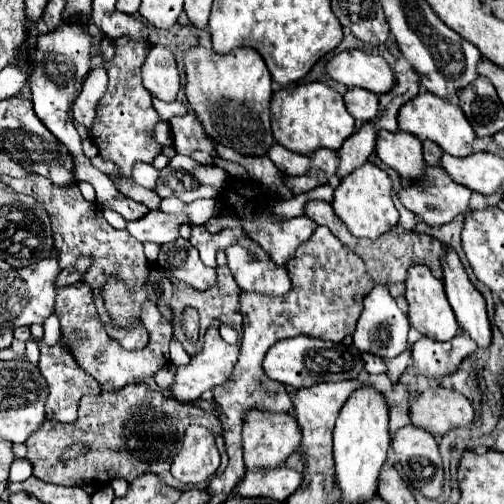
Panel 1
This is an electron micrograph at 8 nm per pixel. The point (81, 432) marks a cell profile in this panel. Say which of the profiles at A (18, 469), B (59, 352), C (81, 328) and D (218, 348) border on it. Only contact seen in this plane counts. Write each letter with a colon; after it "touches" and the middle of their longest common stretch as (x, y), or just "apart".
A: touches (30, 463)
B: touches (77, 410)
C: touches (120, 388)
D: touches (182, 401)

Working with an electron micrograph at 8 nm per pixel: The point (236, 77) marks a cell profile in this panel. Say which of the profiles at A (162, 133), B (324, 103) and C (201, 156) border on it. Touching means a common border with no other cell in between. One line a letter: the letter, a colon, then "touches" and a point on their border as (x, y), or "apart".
A: apart
B: touches (269, 119)
C: touches (202, 126)

